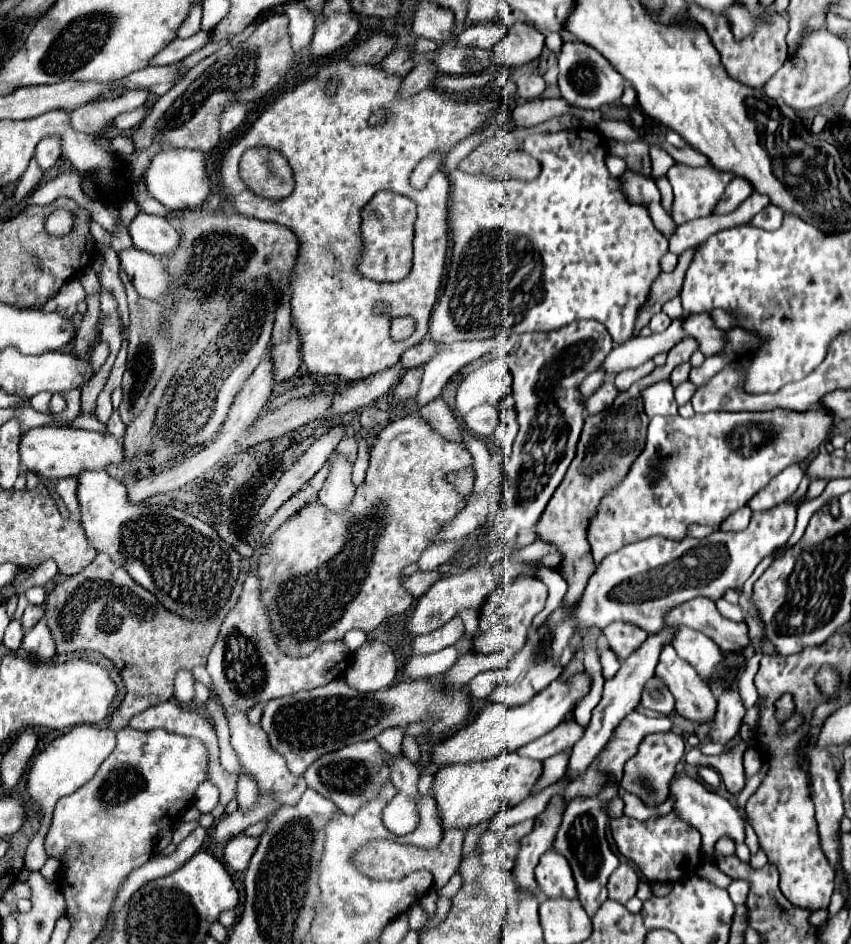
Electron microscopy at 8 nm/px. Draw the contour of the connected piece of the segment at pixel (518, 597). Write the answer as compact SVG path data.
M537 577L503 579L499 589L491 597L487 597L487 601L481 607L479 635L473 643L475 653L491 655L497 651L507 651L507 649L511 649L511 653L519 651L525 643L533 617L543 611L545 599L547 599L547 587Z

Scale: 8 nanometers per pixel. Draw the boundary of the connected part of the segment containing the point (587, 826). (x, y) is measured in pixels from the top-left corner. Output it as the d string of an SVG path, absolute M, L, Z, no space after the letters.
M607 785L593 799L573 799L565 809L563 825L559 825L559 833L555 835L553 849L569 861L575 883L577 883L579 901L589 917L593 917L593 913L607 901L607 879L619 867L619 859L611 853L607 835L605 835L609 819L601 811L601 805L613 799L615 795L617 795L617 785Z

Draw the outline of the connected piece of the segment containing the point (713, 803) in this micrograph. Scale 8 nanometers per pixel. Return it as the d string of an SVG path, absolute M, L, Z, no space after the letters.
M679 775L677 779L671 781L671 795L677 799L675 803L675 811L679 813L681 819L685 819L687 823L691 823L699 833L701 833L701 853L705 859L711 859L713 857L713 849L715 849L715 843L719 837L723 835L729 835L733 837L737 843L741 843L745 839L745 819L741 817L741 813L721 795L713 793L713 791L707 791L707 787L703 783L699 783L697 779L693 777L687 777L687 775Z

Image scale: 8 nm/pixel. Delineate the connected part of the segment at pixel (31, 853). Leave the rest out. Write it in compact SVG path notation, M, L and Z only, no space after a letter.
M77 725L69 733L57 737L47 749L43 749L39 755L33 757L31 767L27 771L27 795L39 807L41 827L35 833L35 837L31 839L31 843L27 847L27 853L25 853L25 867L27 869L39 871L47 861L43 841L45 841L47 829L51 825L51 815L53 815L55 803L63 795L71 795L79 787L83 787L95 775L95 771L99 769L103 759L111 753L115 743L117 743L115 733L111 729L97 729L93 725Z

